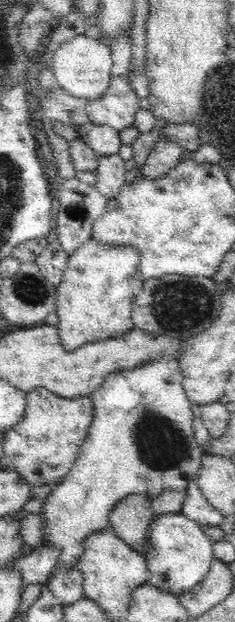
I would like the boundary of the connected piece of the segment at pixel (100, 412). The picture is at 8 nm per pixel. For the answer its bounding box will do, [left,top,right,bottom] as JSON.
[43,358,204,573]

